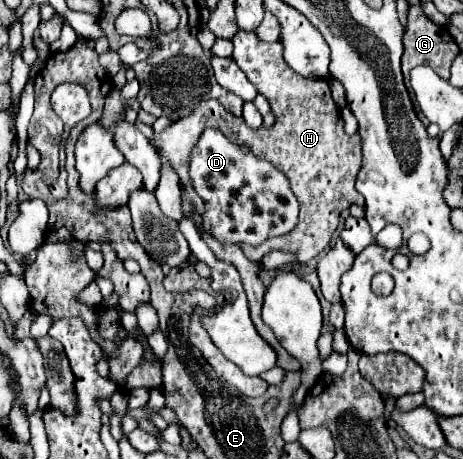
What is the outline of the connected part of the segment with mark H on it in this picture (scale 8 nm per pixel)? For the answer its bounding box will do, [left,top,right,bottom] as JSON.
[152,31,364,263]

